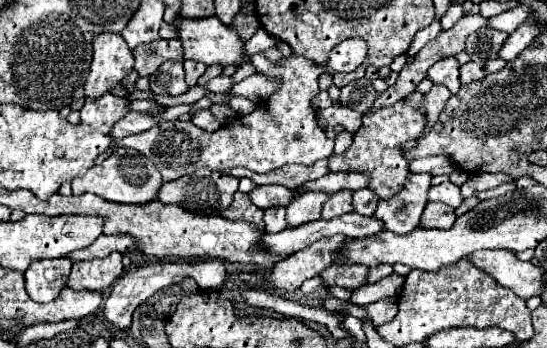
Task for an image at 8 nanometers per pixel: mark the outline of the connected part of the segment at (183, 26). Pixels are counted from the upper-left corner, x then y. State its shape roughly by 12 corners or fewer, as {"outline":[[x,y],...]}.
{"outline":[[177,17],[185,59],[245,63],[243,41],[217,17]]}

